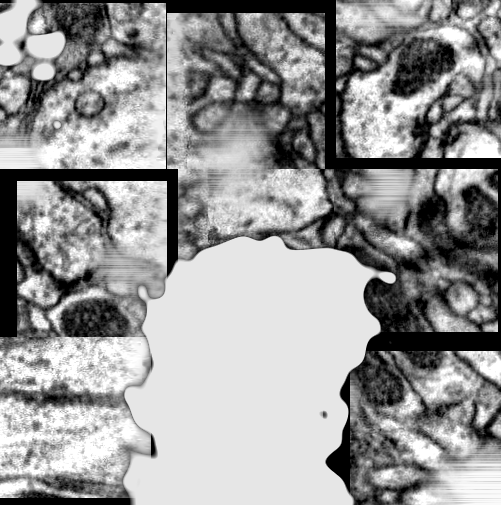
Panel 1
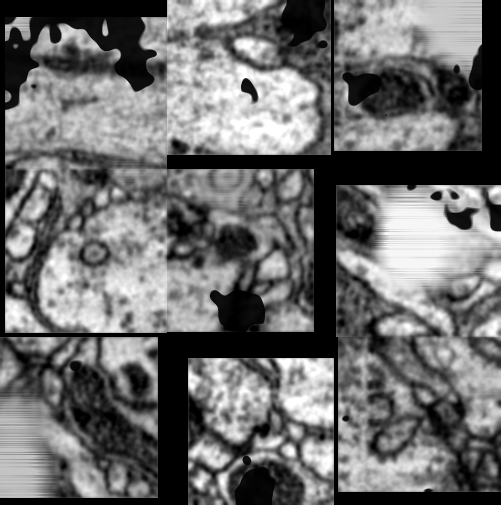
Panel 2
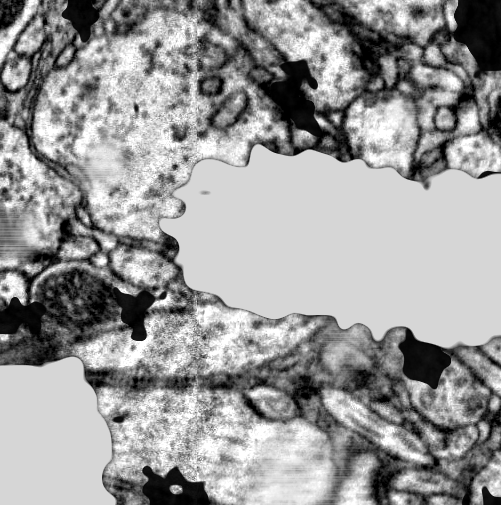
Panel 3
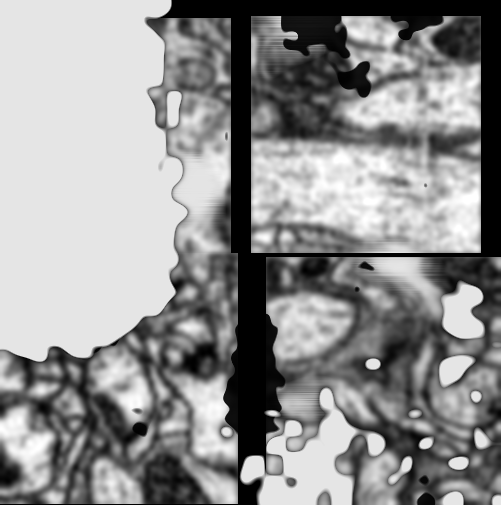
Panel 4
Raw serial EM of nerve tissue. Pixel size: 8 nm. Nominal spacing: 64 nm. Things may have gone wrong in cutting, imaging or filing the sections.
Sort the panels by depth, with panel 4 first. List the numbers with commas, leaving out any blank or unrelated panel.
4, 3, 2, 1

